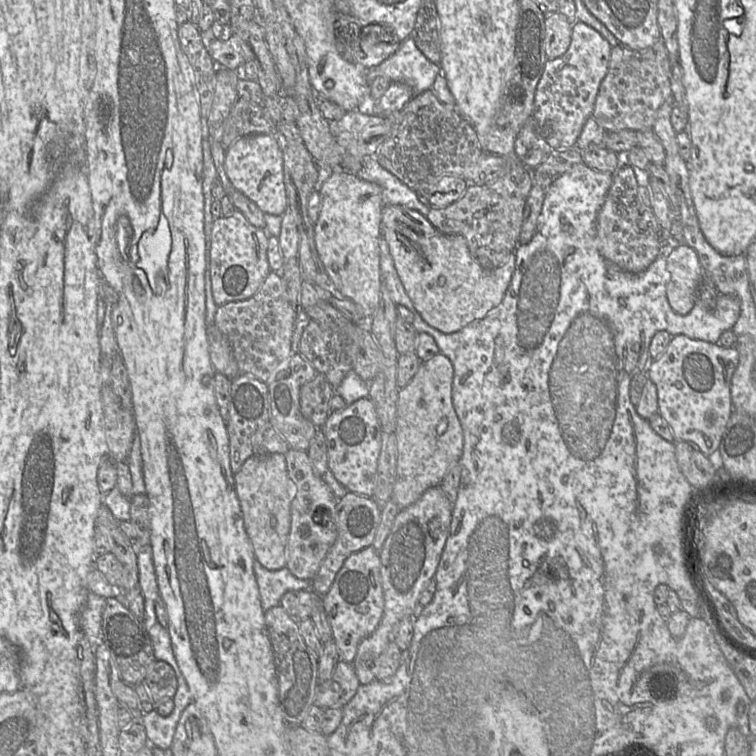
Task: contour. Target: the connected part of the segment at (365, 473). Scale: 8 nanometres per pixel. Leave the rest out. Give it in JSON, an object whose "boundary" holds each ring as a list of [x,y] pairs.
{"boundary":[[[361,398],[342,411],[331,412],[321,427],[327,444],[328,467],[336,480],[349,492],[374,498],[382,428],[369,398]]]}

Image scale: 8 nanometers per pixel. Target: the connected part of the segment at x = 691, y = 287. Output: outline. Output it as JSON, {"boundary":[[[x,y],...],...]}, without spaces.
{"boundary":[[[687,244],[677,245],[666,258],[666,267],[670,280],[666,287],[666,296],[671,308],[680,315],[688,314],[697,302],[697,290],[704,275],[697,253]]]}

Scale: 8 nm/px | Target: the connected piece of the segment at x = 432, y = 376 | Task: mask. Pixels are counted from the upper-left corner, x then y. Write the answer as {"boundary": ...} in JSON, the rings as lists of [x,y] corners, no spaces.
{"boundary":[[[442,353],[423,361],[414,378],[408,385],[401,388],[397,401],[397,469],[396,482],[391,500],[401,510],[419,500],[423,493],[439,486],[447,471],[458,464],[463,452],[463,429],[452,401],[452,385],[454,368],[451,361]]]}

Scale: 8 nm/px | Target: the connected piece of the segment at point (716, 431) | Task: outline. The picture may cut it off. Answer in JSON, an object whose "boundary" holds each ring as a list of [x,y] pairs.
{"boundary":[[[685,335],[673,336],[664,353],[657,360],[651,360],[645,372],[656,385],[658,413],[668,423],[675,441],[690,443],[707,457],[718,450],[726,425],[734,411],[730,386],[738,362],[739,353],[735,347],[724,348],[718,343],[695,340]]]}

